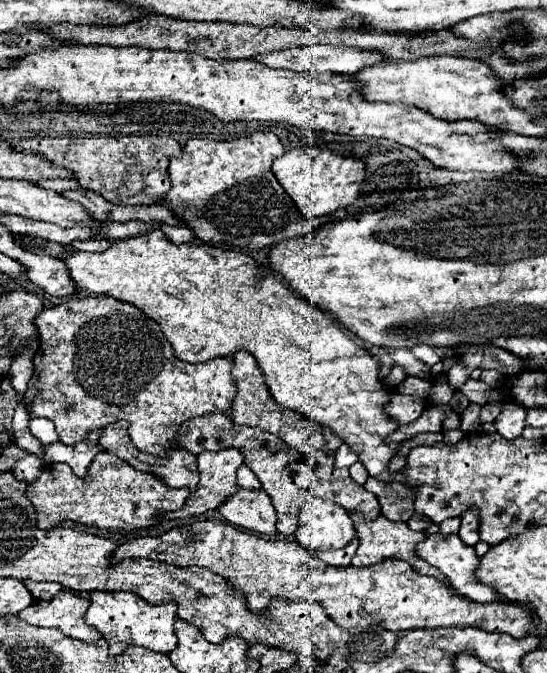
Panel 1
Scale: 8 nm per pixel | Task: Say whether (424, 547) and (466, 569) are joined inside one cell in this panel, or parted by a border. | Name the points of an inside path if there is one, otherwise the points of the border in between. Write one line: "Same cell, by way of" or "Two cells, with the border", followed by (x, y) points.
Same cell, by way of (446, 561)

